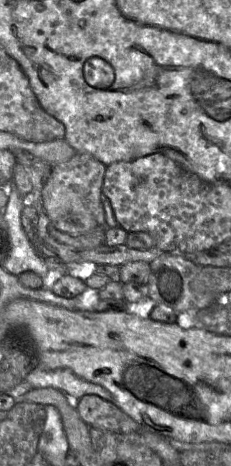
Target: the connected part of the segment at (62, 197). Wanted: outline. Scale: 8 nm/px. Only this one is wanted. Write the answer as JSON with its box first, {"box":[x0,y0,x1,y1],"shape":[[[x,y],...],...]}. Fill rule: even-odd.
{"box":[42,152,106,236],"shape":[[[76,152],[68,161],[52,166],[51,174],[42,189],[43,210],[53,226],[72,236],[85,235],[104,227],[102,185],[106,165],[88,153]]]}

